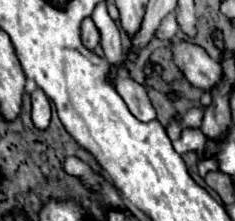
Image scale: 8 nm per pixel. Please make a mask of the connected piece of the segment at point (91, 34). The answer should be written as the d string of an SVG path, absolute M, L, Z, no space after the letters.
M86 18L82 22L82 44L88 48L88 50L94 50L100 42L100 36L98 36L98 30L94 28L94 22L92 18Z

